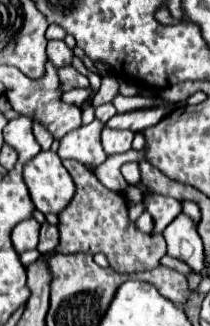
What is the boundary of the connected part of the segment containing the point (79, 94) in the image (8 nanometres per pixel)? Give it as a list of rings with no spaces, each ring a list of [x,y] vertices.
[[[90,87],[88,89],[72,89],[72,91],[62,95],[62,101],[64,103],[78,103],[78,105],[82,105],[88,97],[90,97]]]

